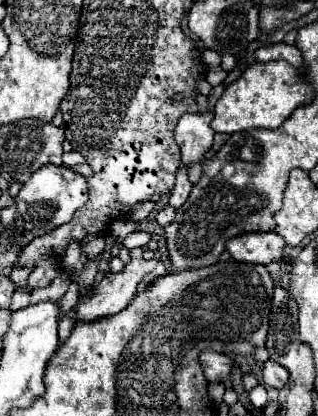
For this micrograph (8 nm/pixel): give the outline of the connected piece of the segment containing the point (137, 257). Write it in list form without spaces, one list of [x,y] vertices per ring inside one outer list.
[[[132,249],[124,271],[108,273],[90,293],[90,297],[78,303],[76,321],[94,321],[102,315],[114,315],[122,311],[138,291],[138,283],[154,271],[156,263],[158,259],[144,259],[142,249]]]

